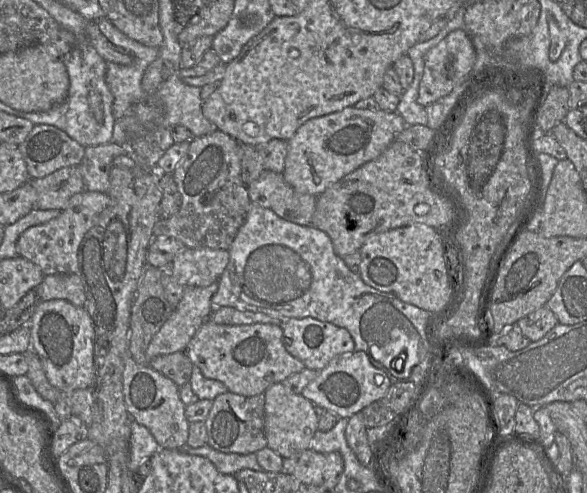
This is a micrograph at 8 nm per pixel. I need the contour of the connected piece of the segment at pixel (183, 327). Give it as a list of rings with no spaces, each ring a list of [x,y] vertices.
[[[214,282],[209,286],[186,286],[182,299],[168,320],[163,324],[160,330],[151,339],[147,350],[147,364],[153,358],[160,355],[172,354],[175,352],[185,352],[190,340],[193,338],[200,326],[209,319],[213,308],[211,302],[212,296],[218,289],[218,282]]]

